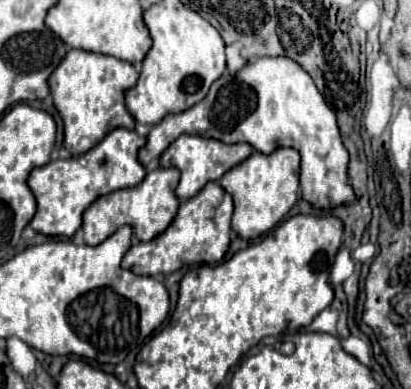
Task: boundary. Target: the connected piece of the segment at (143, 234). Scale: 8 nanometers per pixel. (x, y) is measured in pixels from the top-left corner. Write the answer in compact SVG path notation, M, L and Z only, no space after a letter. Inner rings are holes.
M175 167L171 169L153 169L145 175L145 179L131 189L113 191L109 195L99 197L85 213L83 213L83 233L85 243L95 247L101 245L109 235L113 235L119 227L131 225L133 233L139 241L149 241L161 235L169 223L173 223L173 215L177 215L179 199L175 195L175 187L179 183L179 171Z

